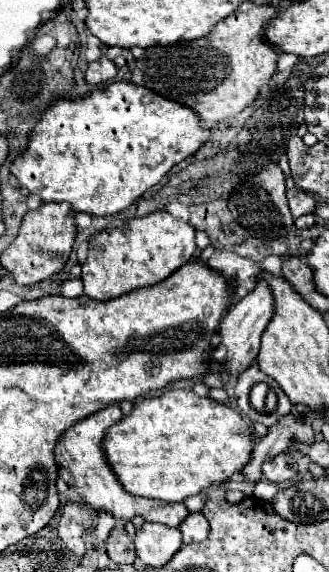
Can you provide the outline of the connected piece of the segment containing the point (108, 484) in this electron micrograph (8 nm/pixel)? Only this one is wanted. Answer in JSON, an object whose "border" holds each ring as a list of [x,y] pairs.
{"border":[[[110,405],[86,417],[84,421],[78,421],[70,429],[66,429],[66,433],[58,439],[56,449],[54,449],[56,461],[60,465],[60,479],[64,479],[66,485],[70,485],[84,499],[84,503],[90,505],[96,513],[106,511],[116,521],[122,521],[122,523],[132,521],[134,517],[144,517],[144,521],[156,521],[156,523],[164,523],[170,527],[178,527],[188,517],[188,509],[184,503],[158,503],[154,499],[134,497],[132,493],[128,495],[122,489],[122,483],[118,481],[118,477],[114,477],[114,471],[110,469],[106,461],[102,441],[104,441],[104,433],[108,431],[108,427],[118,423],[120,419],[122,419],[120,407]]]}

